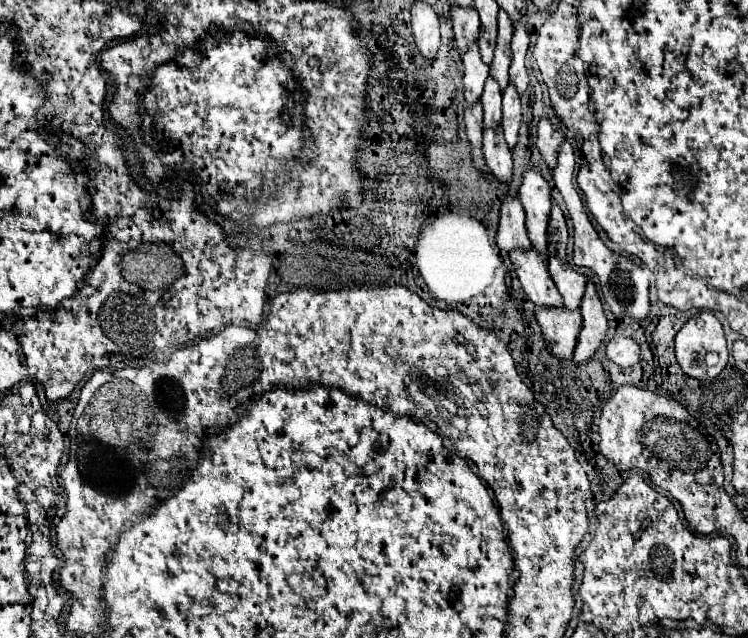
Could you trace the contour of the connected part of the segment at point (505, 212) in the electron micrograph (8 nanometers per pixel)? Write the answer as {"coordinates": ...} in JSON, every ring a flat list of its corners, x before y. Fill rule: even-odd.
{"coordinates":[[512,198,502,204,496,244,502,252,528,250,532,246,526,234,526,226,524,226,524,208,518,198]]}

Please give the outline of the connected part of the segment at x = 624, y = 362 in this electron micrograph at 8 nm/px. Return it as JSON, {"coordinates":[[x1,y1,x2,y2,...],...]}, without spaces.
{"coordinates":[[616,336,606,344,606,356,622,368,632,368,640,362,640,346,632,338]]}

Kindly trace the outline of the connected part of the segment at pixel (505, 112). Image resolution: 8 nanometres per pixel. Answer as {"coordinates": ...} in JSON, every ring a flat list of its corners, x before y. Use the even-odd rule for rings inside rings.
{"coordinates":[[512,84,504,90,504,100,502,100,502,128,504,128,504,138,506,144,514,150,518,142,518,128,520,128,522,112,520,112,520,96,514,90]]}

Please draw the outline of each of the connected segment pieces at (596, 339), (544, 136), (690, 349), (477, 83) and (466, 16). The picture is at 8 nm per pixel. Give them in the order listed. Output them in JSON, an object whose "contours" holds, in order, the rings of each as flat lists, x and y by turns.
{"contours":[[[588,282,586,286,586,294,582,298,582,306,580,306,582,318,584,318,584,326,576,344,576,352,574,352,574,362,576,364,584,364,588,362,594,352,600,348,600,344,606,340,606,332,608,332,608,322,602,310,602,302,596,294,596,286,592,282]],[[542,118,538,124,538,150,548,166,548,170,554,170,558,164,558,146,562,146,564,134,560,128,556,128,548,118]],[[698,312,680,328,680,332,676,334,676,360,686,376,698,380,716,378,724,370,724,366,728,364,728,348,722,324,714,314]],[[478,44,470,46,470,50,462,56,462,62,464,62,464,98,468,106,472,106,482,96,484,82,488,78,488,66,480,58]],[[454,6,452,10,452,28,454,28,454,40,460,56,468,50,470,42,478,40,480,32,480,18,474,8,458,8]]]}

